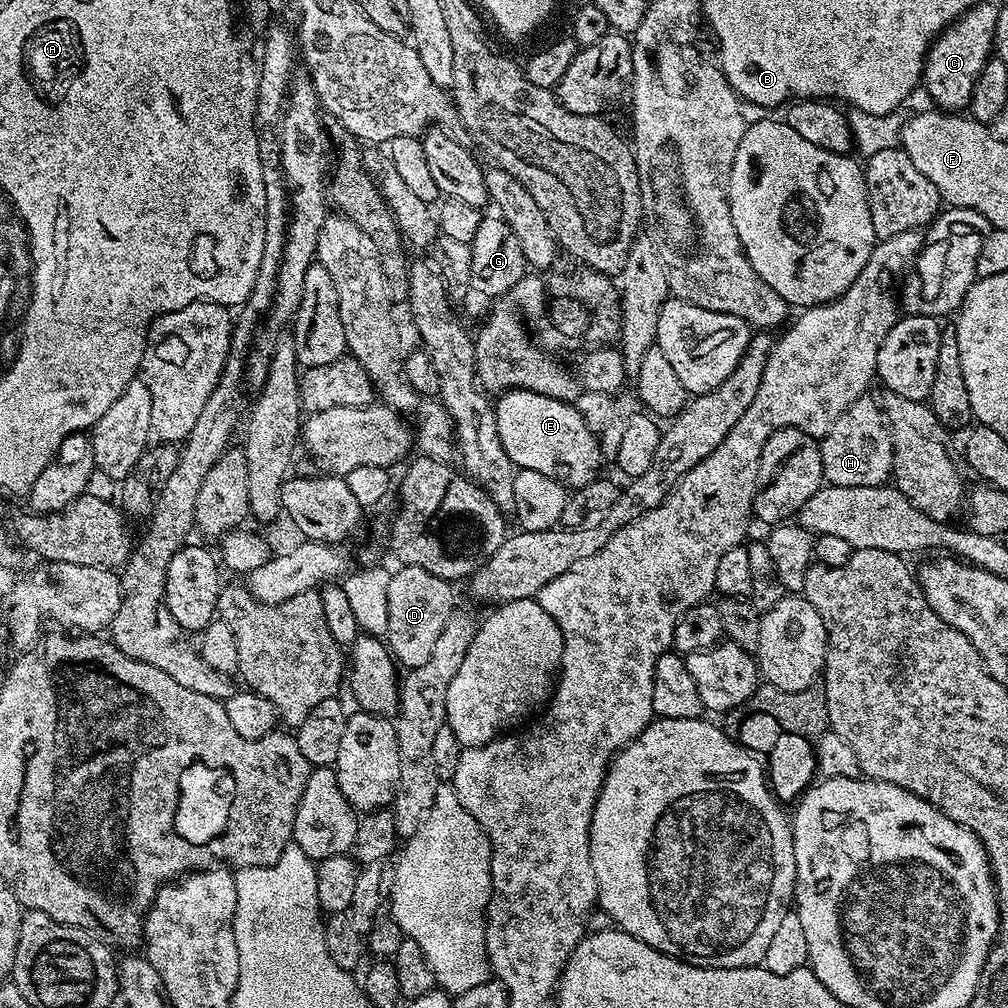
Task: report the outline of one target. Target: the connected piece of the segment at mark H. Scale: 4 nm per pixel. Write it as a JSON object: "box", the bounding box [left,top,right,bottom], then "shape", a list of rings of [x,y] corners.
{"box":[820,395,892,487],"shape":[[[871,395],[856,399],[820,440],[824,479],[834,487],[887,485],[892,474],[892,439],[880,405]]]}

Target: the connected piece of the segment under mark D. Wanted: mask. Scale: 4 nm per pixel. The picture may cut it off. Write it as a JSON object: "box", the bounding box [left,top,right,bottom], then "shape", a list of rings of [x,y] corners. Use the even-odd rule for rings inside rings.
{"box":[386,564,454,670],"shape":[[[406,564],[397,569],[390,575],[390,586],[386,586],[386,643],[393,660],[401,669],[407,670],[423,666],[429,660],[438,637],[442,635],[442,626],[446,626],[446,618],[450,618],[454,611],[453,585],[430,574],[430,570],[422,570],[422,566]]]}

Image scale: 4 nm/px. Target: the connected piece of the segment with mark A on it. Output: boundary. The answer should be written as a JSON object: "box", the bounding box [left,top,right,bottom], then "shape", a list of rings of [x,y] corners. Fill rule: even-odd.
{"box":[20,16,88,108],"shape":[[[48,16],[48,20],[40,20],[20,43],[20,76],[24,76],[28,92],[32,92],[32,97],[44,104],[44,108],[62,107],[64,100],[68,100],[68,92],[72,92],[72,84],[84,76],[84,68],[88,68],[88,48],[84,48],[80,24],[68,20],[68,16]]]}

